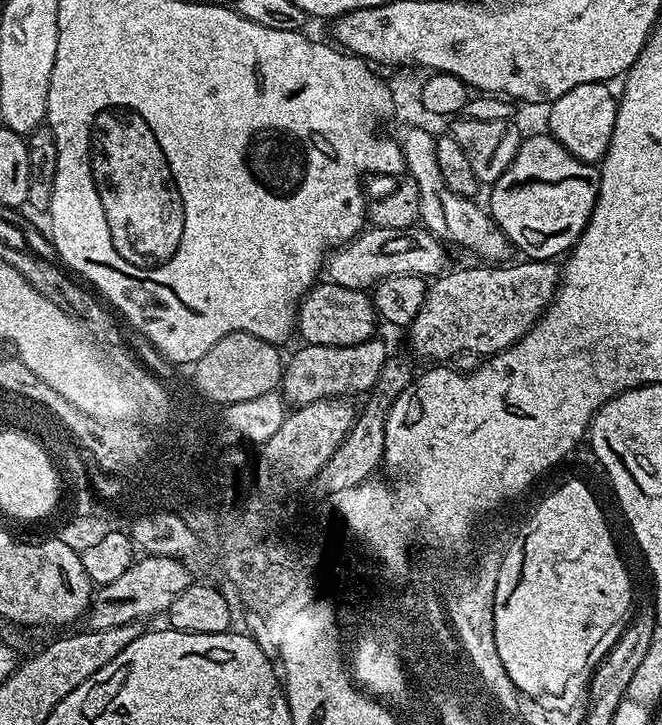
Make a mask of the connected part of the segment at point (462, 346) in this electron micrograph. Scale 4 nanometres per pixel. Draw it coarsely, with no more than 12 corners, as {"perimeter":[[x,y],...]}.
{"perimeter":[[555,261],[477,264],[429,285],[406,329],[428,362],[491,358],[556,296]]}

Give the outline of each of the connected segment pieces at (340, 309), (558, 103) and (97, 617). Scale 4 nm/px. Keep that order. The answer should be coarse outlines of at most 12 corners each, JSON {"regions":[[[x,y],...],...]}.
{"regions":[[[320,282],[296,314],[305,345],[377,335],[367,291]],[[583,83],[552,102],[549,135],[591,164],[608,152],[617,97]],[[141,555],[99,585],[94,630],[147,621],[194,583],[189,565]]]}

